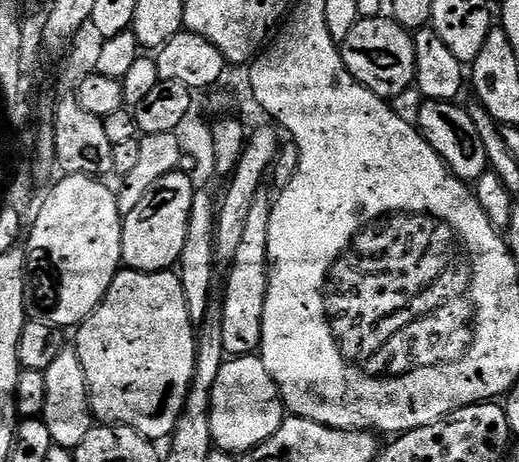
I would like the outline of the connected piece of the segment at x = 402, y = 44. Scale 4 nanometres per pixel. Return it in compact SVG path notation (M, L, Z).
M382 16L359 19L358 24L352 26L352 34L340 41L340 51L344 66L352 73L354 79L377 96L392 98L396 94L404 94L404 90L414 84L414 38L394 20Z

